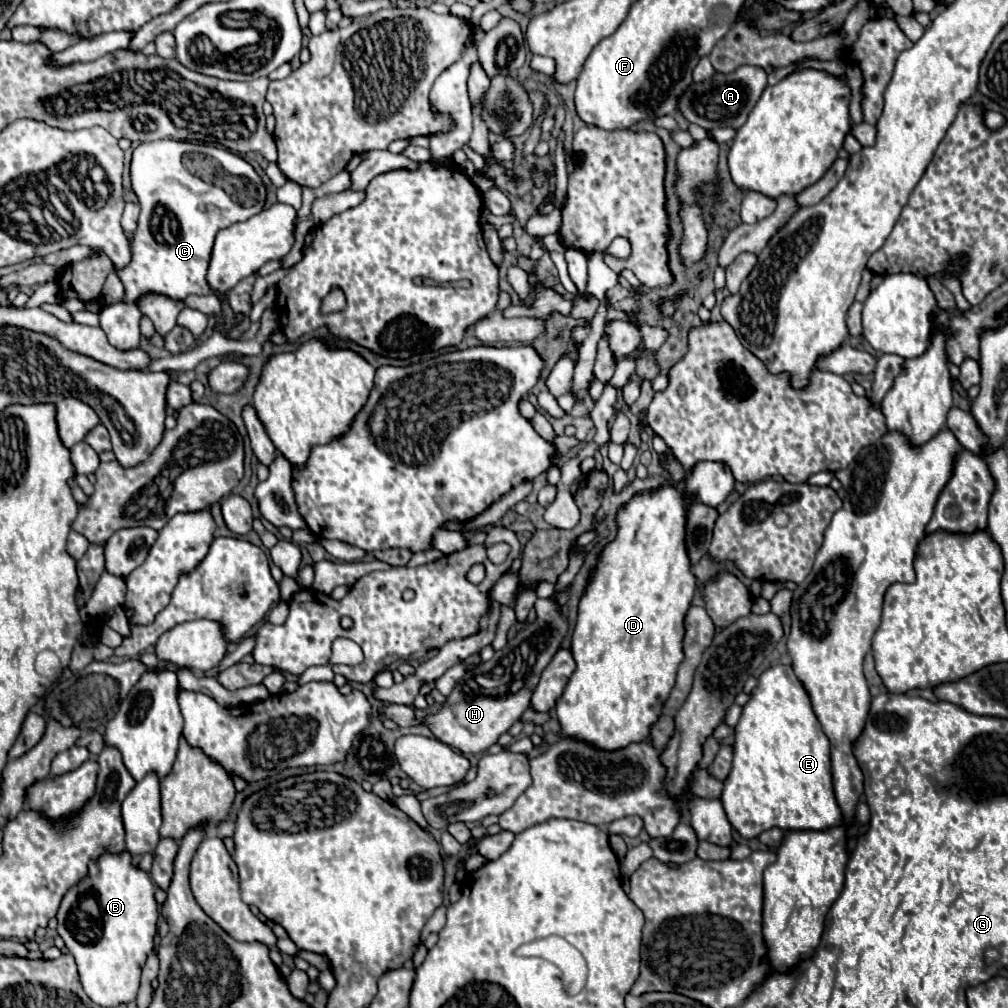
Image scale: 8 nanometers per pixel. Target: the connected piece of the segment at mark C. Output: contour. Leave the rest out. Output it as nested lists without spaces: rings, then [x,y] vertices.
[[[160,139],[150,143],[140,143],[132,151],[130,163],[130,181],[132,191],[140,203],[140,219],[138,229],[132,239],[132,261],[128,267],[116,271],[126,287],[126,299],[136,303],[140,295],[154,291],[164,293],[172,299],[186,299],[190,293],[194,295],[210,295],[214,293],[206,283],[206,271],[210,263],[210,253],[214,245],[214,237],[220,229],[230,227],[232,223],[246,221],[252,215],[264,209],[266,189],[252,169],[240,155],[230,153],[228,149],[176,141],[176,139]]]

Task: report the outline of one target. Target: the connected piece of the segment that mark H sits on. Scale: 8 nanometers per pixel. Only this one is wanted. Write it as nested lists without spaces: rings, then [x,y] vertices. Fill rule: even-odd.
[[[538,599],[534,603],[534,609],[536,619],[528,623],[512,641],[508,641],[504,649],[496,651],[490,661],[466,673],[436,713],[426,713],[424,717],[416,717],[412,713],[410,721],[410,707],[396,703],[382,707],[380,713],[396,721],[400,727],[426,725],[436,739],[458,749],[464,755],[486,753],[488,747],[492,747],[498,741],[498,737],[506,733],[514,725],[514,721],[518,721],[522,713],[530,707],[530,697],[540,681],[540,673],[560,649],[562,639],[568,631],[566,617],[562,615],[560,607],[550,599]],[[480,675],[490,675],[494,681],[480,681]]]

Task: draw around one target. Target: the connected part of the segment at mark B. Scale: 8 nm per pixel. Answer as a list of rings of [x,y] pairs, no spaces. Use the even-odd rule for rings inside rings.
[[[104,853],[96,863],[90,863],[88,877],[64,895],[56,919],[58,935],[76,959],[86,995],[100,1007],[134,1001],[146,955],[154,949],[158,903],[148,873],[132,865],[130,853]]]

